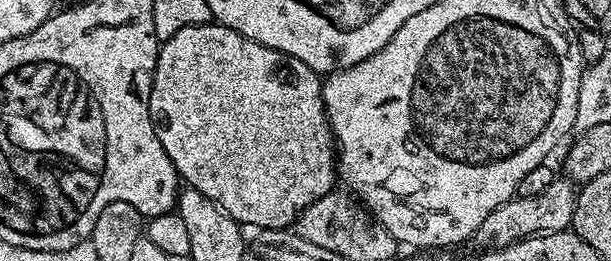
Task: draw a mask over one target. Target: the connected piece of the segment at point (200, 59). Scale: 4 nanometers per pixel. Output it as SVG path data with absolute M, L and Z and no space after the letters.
M212 22L185 26L185 30L177 30L173 38L162 41L159 46L159 57L153 74L153 86L149 94L149 110L151 121L157 130L157 138L161 138L161 146L165 146L165 154L173 162L175 171L179 173L180 181L188 188L201 190L205 198L213 198L221 210L225 210L241 226L252 224L252 229L261 228L291 228L298 221L299 215L317 198L332 191L337 184L337 145L335 135L325 114L323 105L323 80L320 73L305 66L301 58L290 56L284 52L273 50L264 44L253 42L224 24Z

